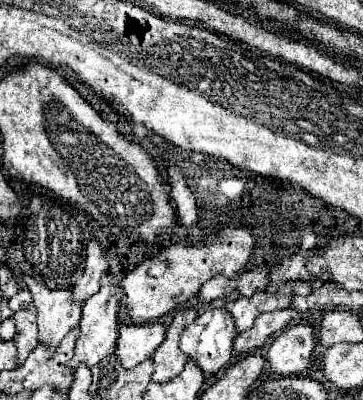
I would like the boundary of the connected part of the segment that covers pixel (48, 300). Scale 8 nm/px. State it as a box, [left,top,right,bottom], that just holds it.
[27,278,81,356]

